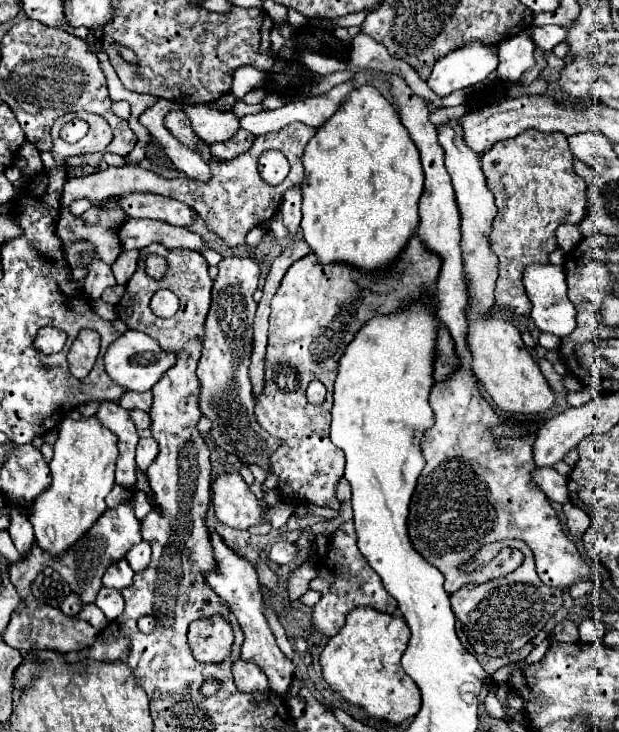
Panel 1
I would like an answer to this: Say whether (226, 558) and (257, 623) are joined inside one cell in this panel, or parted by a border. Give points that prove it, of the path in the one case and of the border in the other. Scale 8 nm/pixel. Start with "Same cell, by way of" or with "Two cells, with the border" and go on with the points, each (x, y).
Same cell, by way of (241, 589)

